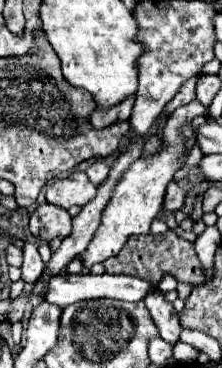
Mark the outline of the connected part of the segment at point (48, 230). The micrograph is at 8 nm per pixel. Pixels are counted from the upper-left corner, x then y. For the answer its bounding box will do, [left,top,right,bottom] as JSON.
[30,204,72,242]

